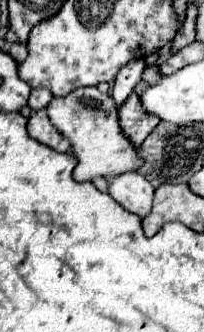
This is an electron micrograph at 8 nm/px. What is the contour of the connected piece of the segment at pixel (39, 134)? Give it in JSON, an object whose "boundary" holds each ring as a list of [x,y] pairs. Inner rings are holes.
{"boundary":[[[46,109],[34,111],[28,119],[28,135],[48,147],[52,147],[58,153],[66,153],[70,149],[70,143],[58,133],[58,129],[50,123]]]}

